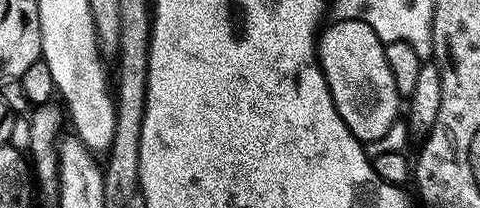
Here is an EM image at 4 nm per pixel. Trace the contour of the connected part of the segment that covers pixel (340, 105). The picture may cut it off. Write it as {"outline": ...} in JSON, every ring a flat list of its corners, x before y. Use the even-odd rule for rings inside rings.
{"outline":[[335,20,331,24,330,26,327,24,318,37,318,62,330,88,332,99,336,103,336,111,340,115,340,119,344,119,348,131,352,131,352,135,357,141,381,142,389,134,392,125,399,121,398,108,401,105,403,108,404,105,403,98,398,95,396,79,392,79,392,70,388,68,386,46,376,35,376,31,367,23]]}

